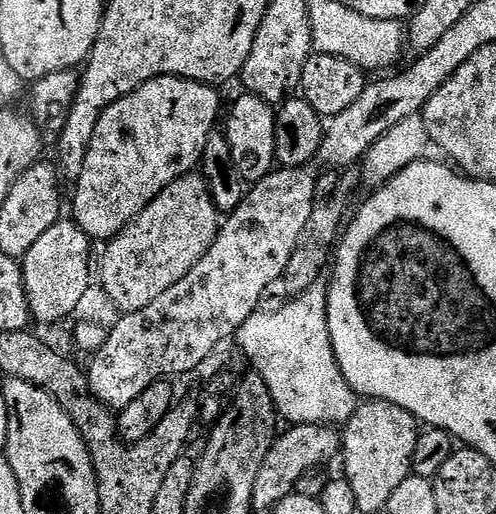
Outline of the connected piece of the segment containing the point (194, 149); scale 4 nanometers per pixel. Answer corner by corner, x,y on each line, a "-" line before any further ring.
161,75
136,87
109,108
103,127
83,165
85,181
81,184
79,208
94,229
109,228
112,224
117,226
128,221
147,201
155,198
159,190
171,186
181,176
190,175
193,167
196,169
202,163
205,147
221,118
223,104
217,101
221,91
218,85
211,82
200,83
185,77

